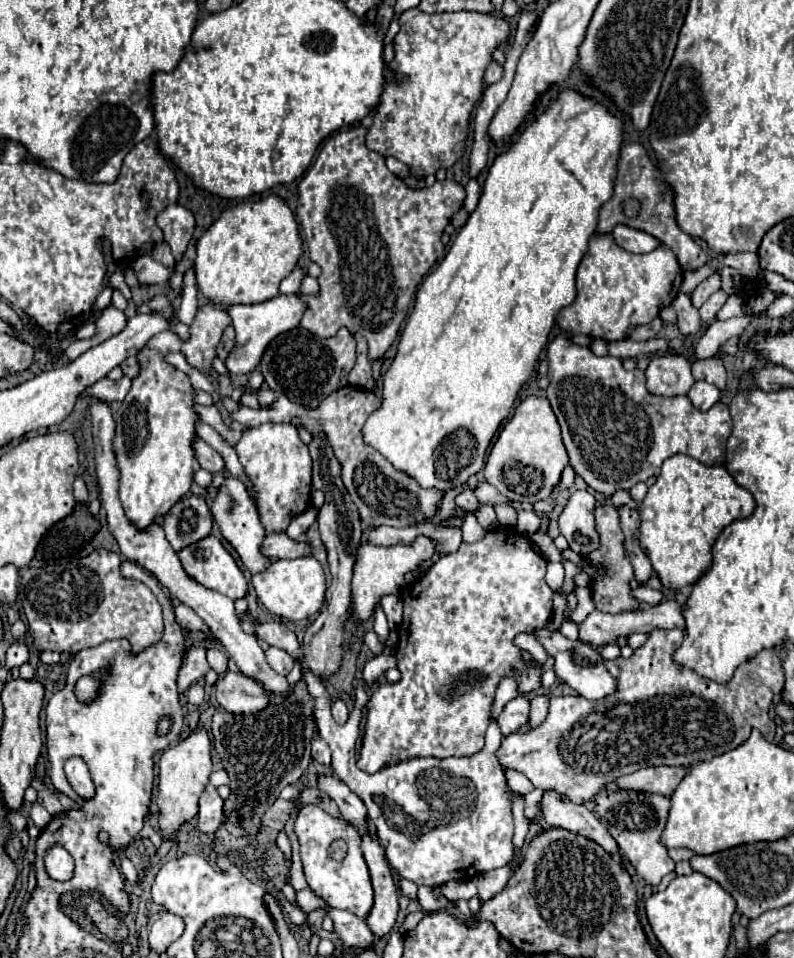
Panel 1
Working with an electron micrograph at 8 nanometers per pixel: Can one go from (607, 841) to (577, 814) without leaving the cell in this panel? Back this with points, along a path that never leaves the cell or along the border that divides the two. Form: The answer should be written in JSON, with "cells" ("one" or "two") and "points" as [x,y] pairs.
{"cells":"one","points":[[590,832]]}

